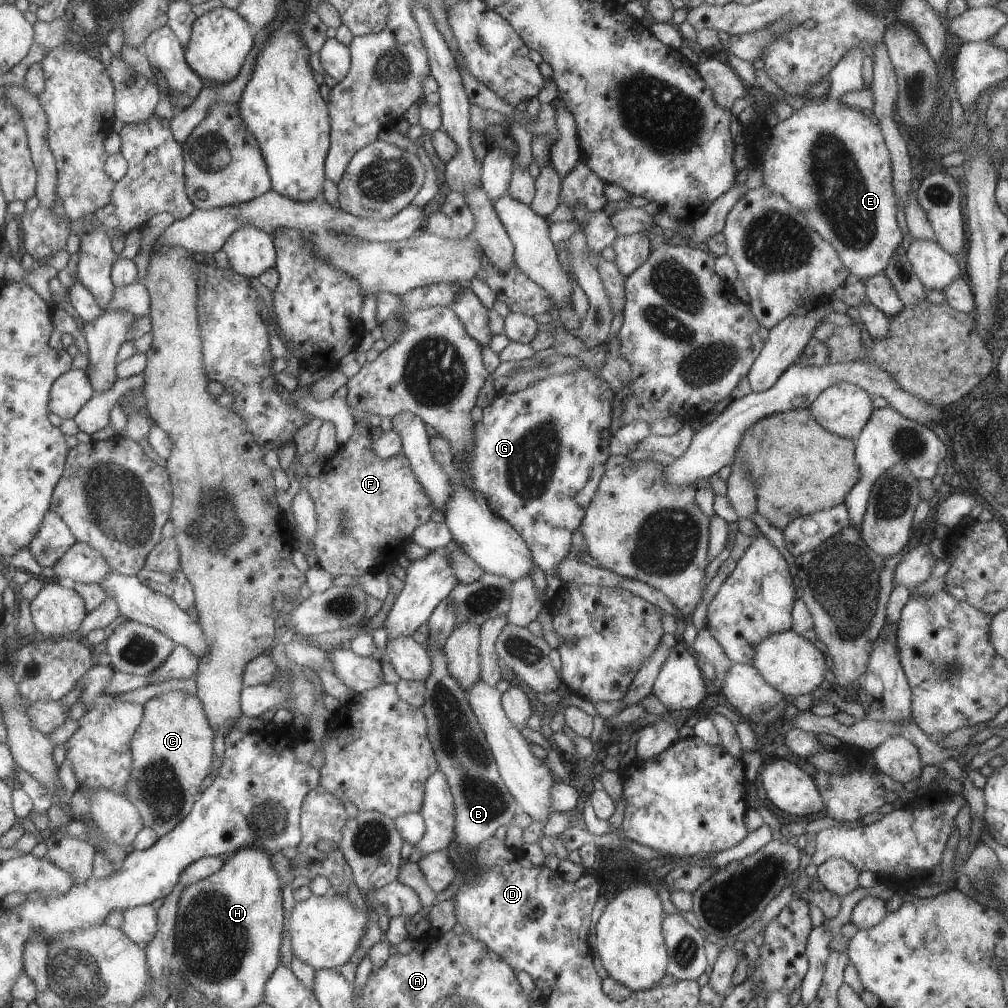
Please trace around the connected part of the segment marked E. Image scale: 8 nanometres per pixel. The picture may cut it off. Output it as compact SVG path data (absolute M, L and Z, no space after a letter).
M829 98L826 102L812 99L773 128L768 125L762 128L769 129L766 136L770 138L764 152L760 151L760 156L750 160L761 167L764 185L802 210L810 226L838 251L840 260L851 274L866 280L884 272L901 246L903 234L896 221L898 207L892 161L879 124L866 118L859 108Z

